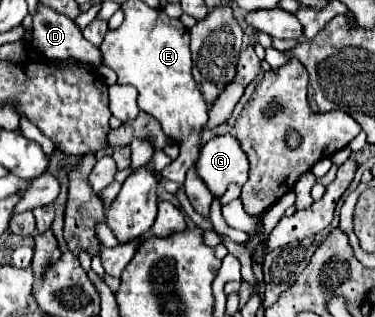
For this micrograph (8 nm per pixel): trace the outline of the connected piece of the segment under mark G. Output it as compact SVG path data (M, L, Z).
M230 133L216 135L200 147L198 175L206 181L212 195L222 197L230 183L244 185L248 179L248 157L238 139Z

